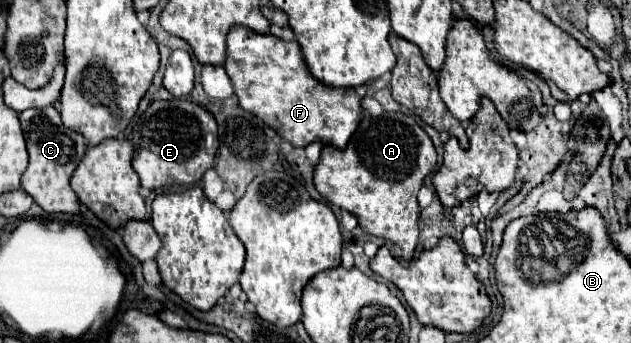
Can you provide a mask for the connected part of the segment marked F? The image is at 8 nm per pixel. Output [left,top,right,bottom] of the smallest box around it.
[224,26,362,148]

